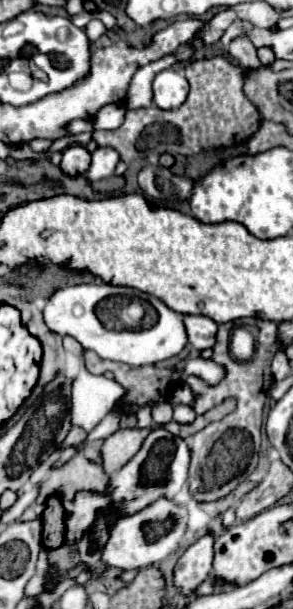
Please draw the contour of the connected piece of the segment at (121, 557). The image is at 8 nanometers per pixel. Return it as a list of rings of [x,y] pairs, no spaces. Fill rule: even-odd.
[[[159,499],[151,507],[135,513],[133,517],[123,517],[115,521],[109,533],[109,541],[103,547],[101,561],[125,571],[155,565],[177,549],[179,541],[185,535],[185,529],[187,529],[187,511],[183,507],[173,505],[167,499]]]

